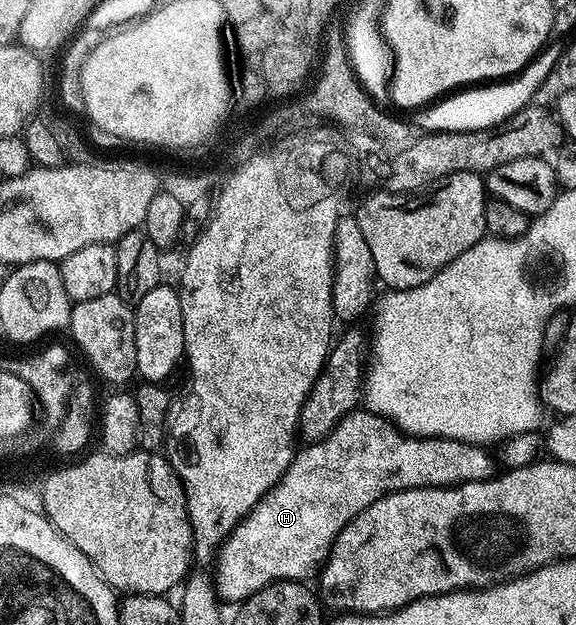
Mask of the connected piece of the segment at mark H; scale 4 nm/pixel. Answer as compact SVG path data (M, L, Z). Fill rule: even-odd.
M355 409L346 415L345 418L338 423L336 429L332 429L332 433L326 439L320 440L318 443L311 443L303 446L295 454L294 461L289 469L286 470L284 477L277 485L266 494L260 502L254 506L253 510L246 515L239 524L238 528L231 533L225 543L222 544L217 552L216 560L218 559L218 575L215 576L215 586L218 588L219 596L223 600L226 599L233 605L241 604L243 601L250 598L260 589L264 589L269 583L279 581L310 581L310 578L315 578L316 573L321 572L330 551L334 548L336 537L350 522L355 519L364 509L368 509L368 505L372 505L378 499L383 499L385 495L391 491L403 491L404 489L416 489L417 487L456 487L464 483L475 483L481 479L491 478L495 474L495 460L492 458L485 446L477 443L465 443L459 439L439 439L437 437L423 437L420 435L407 435L399 430L398 424L385 419L384 416L378 415L375 411L369 409Z

